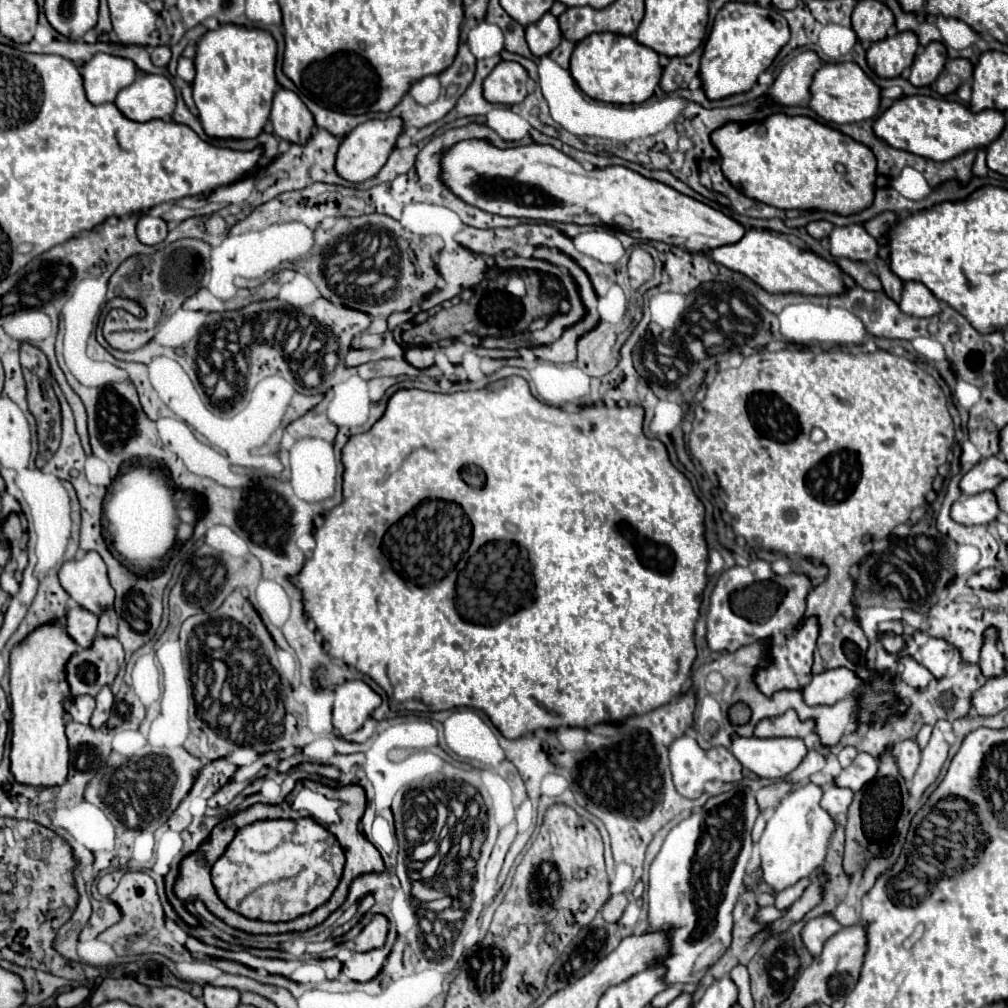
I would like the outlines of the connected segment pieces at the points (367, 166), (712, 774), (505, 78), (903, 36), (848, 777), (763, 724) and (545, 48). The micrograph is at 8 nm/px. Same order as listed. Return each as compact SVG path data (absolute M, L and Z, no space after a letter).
M388 117L388 119L370 119L366 123L360 123L356 129L352 129L344 139L342 145L338 149L338 157L336 157L336 171L340 173L340 177L344 177L346 181L352 183L360 183L366 181L370 177L374 177L386 163L390 151L396 145L396 139L402 133L402 119L400 117Z
M682 735L678 737L672 747L668 749L668 757L670 757L670 769L672 769L672 777L674 777L674 787L680 795L688 797L688 799L696 799L702 795L704 791L704 783L712 781L712 779L720 779L720 781L740 781L742 779L742 765L738 763L738 759L726 749L726 747L712 747L712 749L702 749L694 737Z
M500 61L484 79L484 97L490 103L514 105L524 101L524 97L528 95L526 83L528 73L520 63Z
M912 31L896 33L870 45L866 59L870 69L880 77L898 77L914 61L918 49L918 37Z
M858 753L858 757L852 761L850 767L842 769L840 775L834 779L838 787L848 787L852 791L860 791L878 771L878 759L874 759L870 753Z
M789 709L780 717L762 719L756 725L754 735L756 737L806 737L810 731L814 731L812 719L801 721L796 711Z
M544 13L540 21L530 23L526 27L526 41L530 45L530 51L536 57L548 55L552 49L556 49L560 39L562 39L562 33L558 27L558 19L552 13Z

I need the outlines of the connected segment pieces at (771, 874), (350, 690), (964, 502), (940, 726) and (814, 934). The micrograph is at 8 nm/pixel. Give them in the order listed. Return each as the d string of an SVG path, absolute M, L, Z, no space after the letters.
M814 783L802 785L796 791L790 791L782 803L772 809L768 825L758 841L762 855L762 871L764 881L772 885L776 891L782 891L794 885L798 879L812 875L816 867L820 867L826 859L828 843L834 833L832 817L820 807L822 789Z
M346 681L336 687L334 701L334 727L340 735L348 735L358 731L366 719L370 719L372 711L382 703L380 695L370 689L364 681Z
M992 491L962 495L952 507L950 517L962 525L986 525L998 517L1000 509Z
M940 719L934 725L932 737L928 741L928 745L922 749L922 761L920 767L912 779L912 793L914 797L922 797L922 793L926 791L928 785L932 785L932 781L936 781L936 777L940 775L940 769L948 757L948 743L944 739L944 735L952 729L952 725L944 719Z
M822 915L822 917L810 919L804 925L804 929L800 931L800 937L802 937L802 943L808 947L808 951L816 957L816 955L820 955L824 943L840 929L842 929L842 925L836 923L836 919L832 919L832 915Z

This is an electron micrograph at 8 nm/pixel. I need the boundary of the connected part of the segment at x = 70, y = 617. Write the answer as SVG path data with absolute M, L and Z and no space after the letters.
M74 607L68 609L66 613L66 631L82 649L92 645L96 637L96 625L98 625L98 617L92 615L90 611L84 611L84 607Z

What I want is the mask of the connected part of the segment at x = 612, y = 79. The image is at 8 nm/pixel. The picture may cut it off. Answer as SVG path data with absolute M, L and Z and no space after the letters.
M592 33L572 53L570 73L578 87L592 99L614 105L638 105L654 95L662 77L658 53L646 45L640 45L630 35L616 33Z

